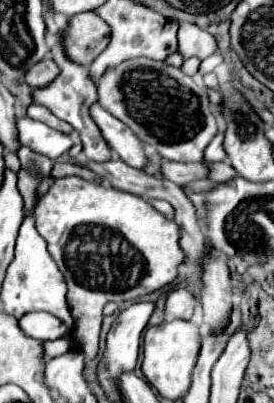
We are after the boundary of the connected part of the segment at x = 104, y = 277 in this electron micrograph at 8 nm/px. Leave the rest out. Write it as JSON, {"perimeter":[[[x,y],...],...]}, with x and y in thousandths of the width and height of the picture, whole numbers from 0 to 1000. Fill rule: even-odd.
{"perimeter":[[[292,439],[197,444],[175,479],[131,514],[131,568],[175,603],[175,628],[212,653],[212,667],[241,687],[248,707],[248,757],[270,787],[270,841],[307,866],[321,891],[358,886],[365,866],[365,806],[372,767],[394,747],[482,747],[496,737],[540,732],[584,712],[620,707],[650,687],[650,663],[672,648],[672,623],[657,618],[657,563],[635,543],[606,543],[540,499],[504,484],[431,474],[394,459],[328,454]]]}

